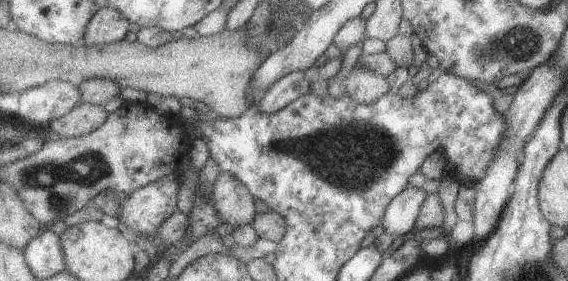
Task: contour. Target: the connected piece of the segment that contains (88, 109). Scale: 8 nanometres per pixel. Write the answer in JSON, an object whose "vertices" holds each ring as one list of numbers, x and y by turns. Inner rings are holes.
{"vertices":[[82,102,65,117,52,121,48,131,55,138,83,137,99,129,107,121,109,113,104,106]]}

